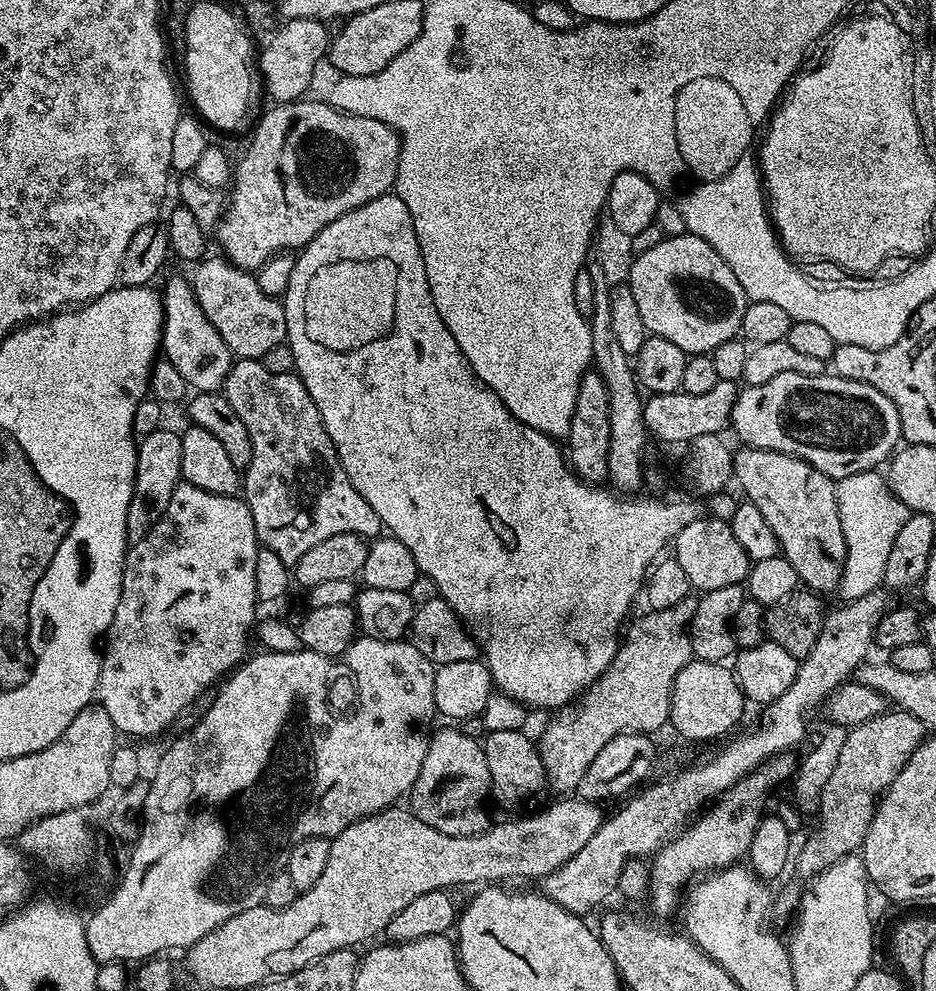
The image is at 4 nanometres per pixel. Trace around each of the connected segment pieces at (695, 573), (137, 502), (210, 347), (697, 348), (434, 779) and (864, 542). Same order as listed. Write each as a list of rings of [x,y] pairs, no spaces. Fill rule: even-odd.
[[[724,518],[712,519],[716,520],[692,520],[689,524],[687,521],[681,527],[680,533],[674,537],[674,544],[676,544],[674,559],[678,562],[678,566],[682,566],[683,572],[686,573],[686,578],[690,578],[693,589],[700,594],[710,590],[718,590],[718,586],[744,584],[748,579],[748,569],[750,567],[746,550],[742,550],[742,545],[738,542],[738,538],[734,538],[731,523]]]
[[[158,430],[154,434],[146,434],[139,441],[136,450],[136,473],[134,474],[134,490],[130,498],[130,510],[126,510],[126,534],[129,545],[134,545],[146,538],[149,530],[164,519],[170,506],[170,498],[174,498],[174,490],[182,477],[182,442],[178,434]]]
[[[172,276],[162,287],[164,301],[164,327],[162,329],[162,352],[181,375],[185,385],[196,392],[218,392],[223,389],[230,374],[234,357],[222,342],[222,334],[210,326],[191,283],[180,276]]]
[[[691,234],[669,236],[651,247],[646,253],[637,255],[628,268],[626,283],[634,293],[634,302],[646,322],[646,330],[653,336],[667,338],[689,354],[711,354],[722,342],[733,339],[740,332],[742,314],[750,303],[748,295],[738,286],[734,270],[722,262],[722,254],[702,238]]]
[[[437,727],[431,733],[426,758],[422,758],[422,770],[418,770],[418,778],[410,793],[410,811],[418,819],[426,822],[426,826],[434,826],[434,830],[442,830],[442,834],[451,836],[477,836],[490,827],[488,820],[488,804],[490,805],[491,776],[486,766],[484,745],[479,739],[468,737],[460,732],[459,727]]]
[[[876,470],[850,474],[836,481],[836,497],[842,538],[846,538],[846,558],[838,596],[841,596],[841,601],[847,602],[877,591],[883,585],[886,554],[890,554],[894,537],[898,530],[902,530],[902,522],[908,520],[910,513],[908,507],[892,493],[887,479]]]

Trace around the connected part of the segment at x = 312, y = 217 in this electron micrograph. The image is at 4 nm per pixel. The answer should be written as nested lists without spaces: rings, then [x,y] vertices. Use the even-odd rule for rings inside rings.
[[[308,99],[272,106],[257,122],[252,145],[235,165],[230,203],[214,235],[220,239],[219,251],[239,268],[255,270],[281,252],[303,250],[330,222],[342,218],[342,214],[393,191],[400,161],[400,138],[394,129],[381,120],[339,112],[327,102],[319,104]]]

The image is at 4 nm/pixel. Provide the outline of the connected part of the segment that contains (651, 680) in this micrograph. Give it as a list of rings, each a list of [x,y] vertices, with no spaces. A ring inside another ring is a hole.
[[[689,598],[678,602],[666,610],[648,610],[645,616],[633,619],[627,625],[628,641],[621,643],[616,650],[616,657],[586,691],[576,697],[571,706],[565,706],[555,713],[556,716],[544,728],[544,737],[538,740],[541,762],[544,764],[544,775],[547,783],[556,794],[572,794],[577,791],[583,774],[594,762],[599,750],[606,746],[616,735],[624,733],[655,734],[663,724],[669,723],[672,714],[672,691],[674,682],[682,670],[694,659],[692,654],[692,619],[696,609],[696,600]]]

